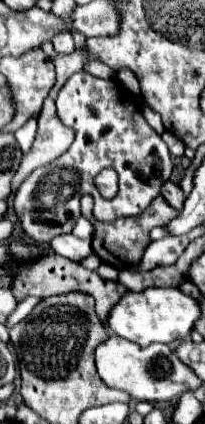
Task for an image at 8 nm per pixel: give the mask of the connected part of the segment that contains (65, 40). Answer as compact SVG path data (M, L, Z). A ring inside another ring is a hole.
M59 33L59 35L53 39L53 47L55 47L57 53L73 53L73 51L75 51L73 35L69 35L69 33Z

